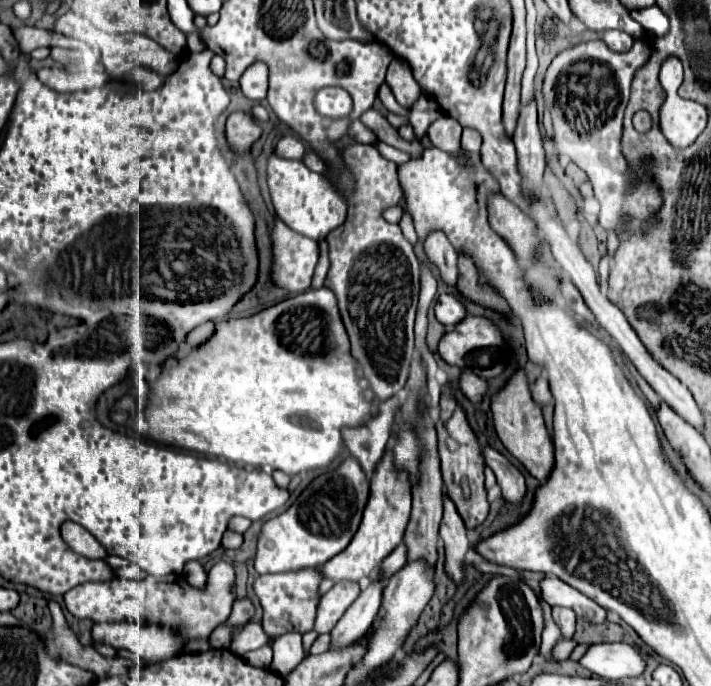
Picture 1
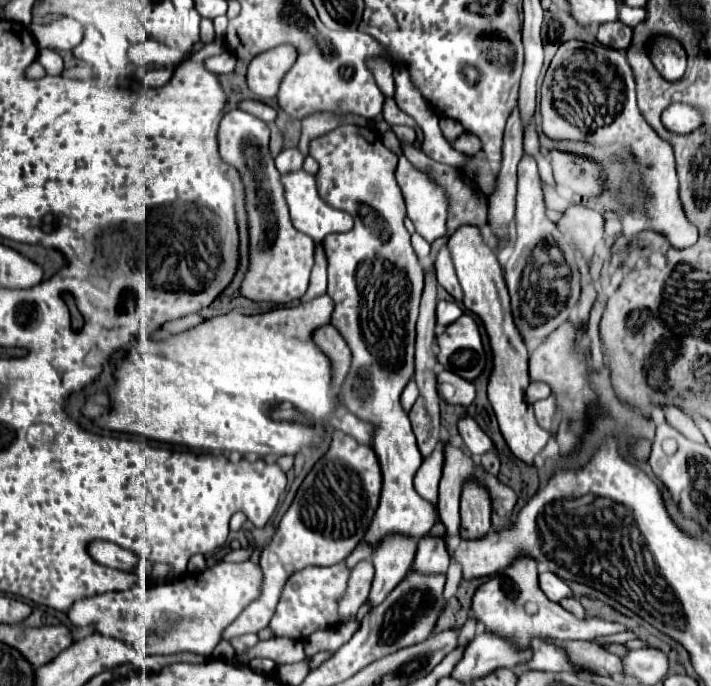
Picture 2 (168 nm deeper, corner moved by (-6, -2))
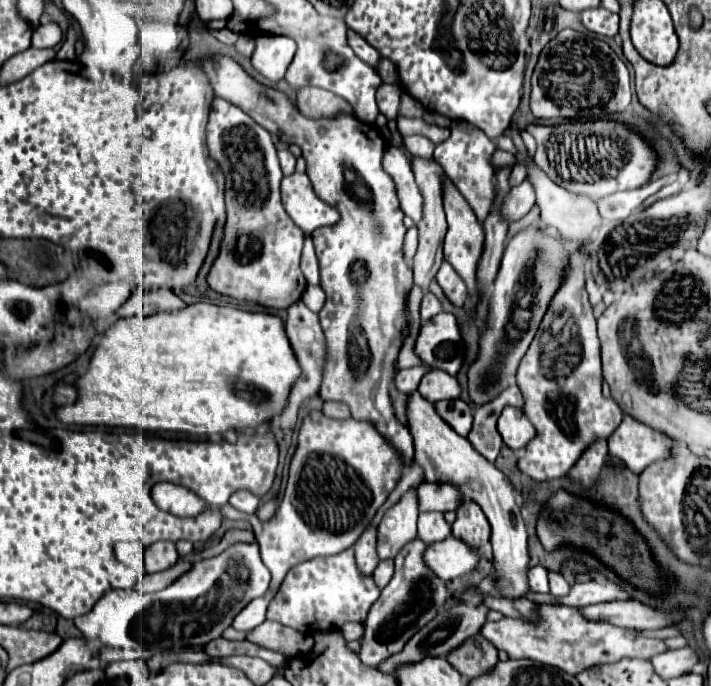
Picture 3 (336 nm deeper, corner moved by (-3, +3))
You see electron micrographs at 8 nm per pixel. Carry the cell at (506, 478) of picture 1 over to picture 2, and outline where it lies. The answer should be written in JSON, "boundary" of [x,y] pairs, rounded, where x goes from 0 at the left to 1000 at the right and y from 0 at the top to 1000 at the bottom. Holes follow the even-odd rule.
{"boundary":[[[655,608],[644,617],[644,625],[647,625],[647,634],[653,640],[653,652],[658,655],[661,663],[672,666],[672,663],[681,663],[681,660],[689,660],[695,657],[695,646],[692,640],[669,620],[669,614],[664,608]]]}

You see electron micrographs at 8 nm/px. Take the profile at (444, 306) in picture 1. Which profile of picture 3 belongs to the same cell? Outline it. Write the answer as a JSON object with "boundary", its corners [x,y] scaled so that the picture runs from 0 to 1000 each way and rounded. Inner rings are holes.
{"boundary":[[[598,429],[595,437],[592,437],[592,449],[589,449],[589,458],[592,458],[592,469],[598,466],[606,466],[612,458],[620,455],[620,443],[617,437],[609,431],[609,429]]]}

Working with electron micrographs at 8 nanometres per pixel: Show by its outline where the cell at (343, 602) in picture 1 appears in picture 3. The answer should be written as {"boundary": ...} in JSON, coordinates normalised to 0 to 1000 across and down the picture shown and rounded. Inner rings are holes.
{"boundary":[[[519,767],[508,784],[499,790],[499,813],[502,813],[502,825],[508,834],[513,837],[522,837],[530,822],[533,822],[533,813],[530,813],[530,770],[527,767]]]}

